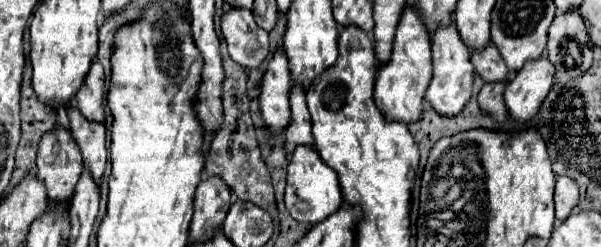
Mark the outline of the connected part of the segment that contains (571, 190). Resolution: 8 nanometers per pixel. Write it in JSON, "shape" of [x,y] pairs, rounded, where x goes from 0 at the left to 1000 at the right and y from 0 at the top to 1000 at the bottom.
{"shape":[[[927,713],[923,737],[923,874],[927,891],[940,891],[963,810],[963,761],[960,737],[953,737],[947,713]]]}

